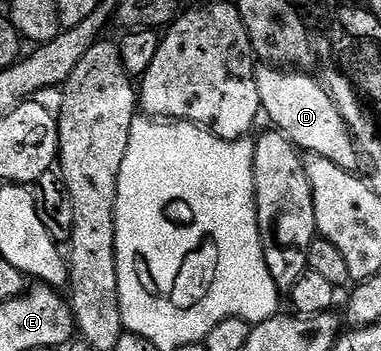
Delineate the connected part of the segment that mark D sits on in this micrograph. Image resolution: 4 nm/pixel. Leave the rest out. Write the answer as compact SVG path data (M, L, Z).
M261 65L255 69L257 90L263 113L303 153L314 153L334 162L341 169L355 171L360 164L360 153L339 108L324 86L309 73L280 66Z

